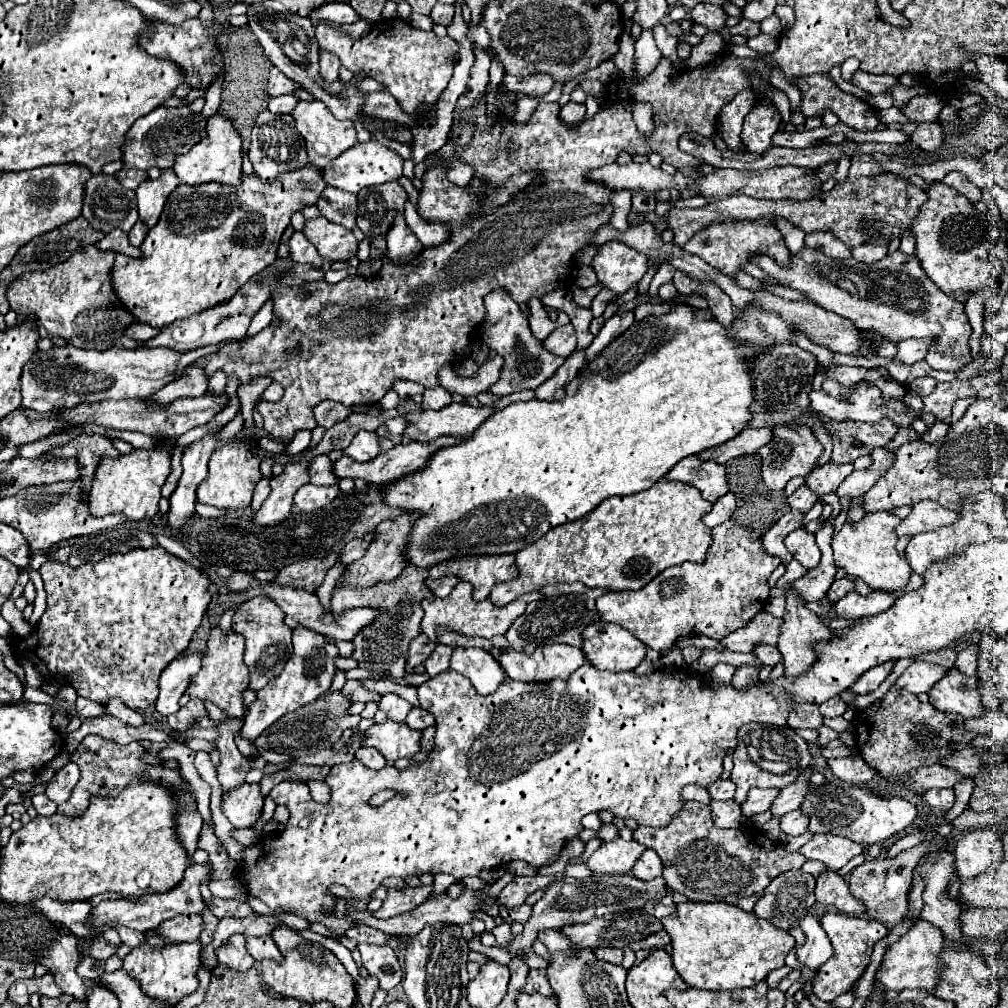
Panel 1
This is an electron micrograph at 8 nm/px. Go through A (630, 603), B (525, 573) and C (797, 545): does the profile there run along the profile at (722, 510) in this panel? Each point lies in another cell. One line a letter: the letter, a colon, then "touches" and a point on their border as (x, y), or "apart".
A: touches (721, 523)
B: touches (703, 515)
C: apart

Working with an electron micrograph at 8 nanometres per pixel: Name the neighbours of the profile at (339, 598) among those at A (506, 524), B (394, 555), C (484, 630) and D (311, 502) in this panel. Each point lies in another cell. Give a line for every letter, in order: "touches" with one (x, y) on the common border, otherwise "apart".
A: touches (418, 567)
B: touches (373, 585)
C: touches (423, 611)
D: apart

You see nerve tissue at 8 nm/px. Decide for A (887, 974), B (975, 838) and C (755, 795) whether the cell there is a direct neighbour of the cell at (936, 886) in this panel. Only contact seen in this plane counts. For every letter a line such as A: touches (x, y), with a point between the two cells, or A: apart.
A: touches (937, 926)
B: touches (954, 864)
C: apart

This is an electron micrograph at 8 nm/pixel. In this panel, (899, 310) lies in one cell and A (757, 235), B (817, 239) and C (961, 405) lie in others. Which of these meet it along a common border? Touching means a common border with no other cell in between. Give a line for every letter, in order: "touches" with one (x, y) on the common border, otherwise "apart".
A: touches (772, 259)
B: touches (827, 255)
C: apart

